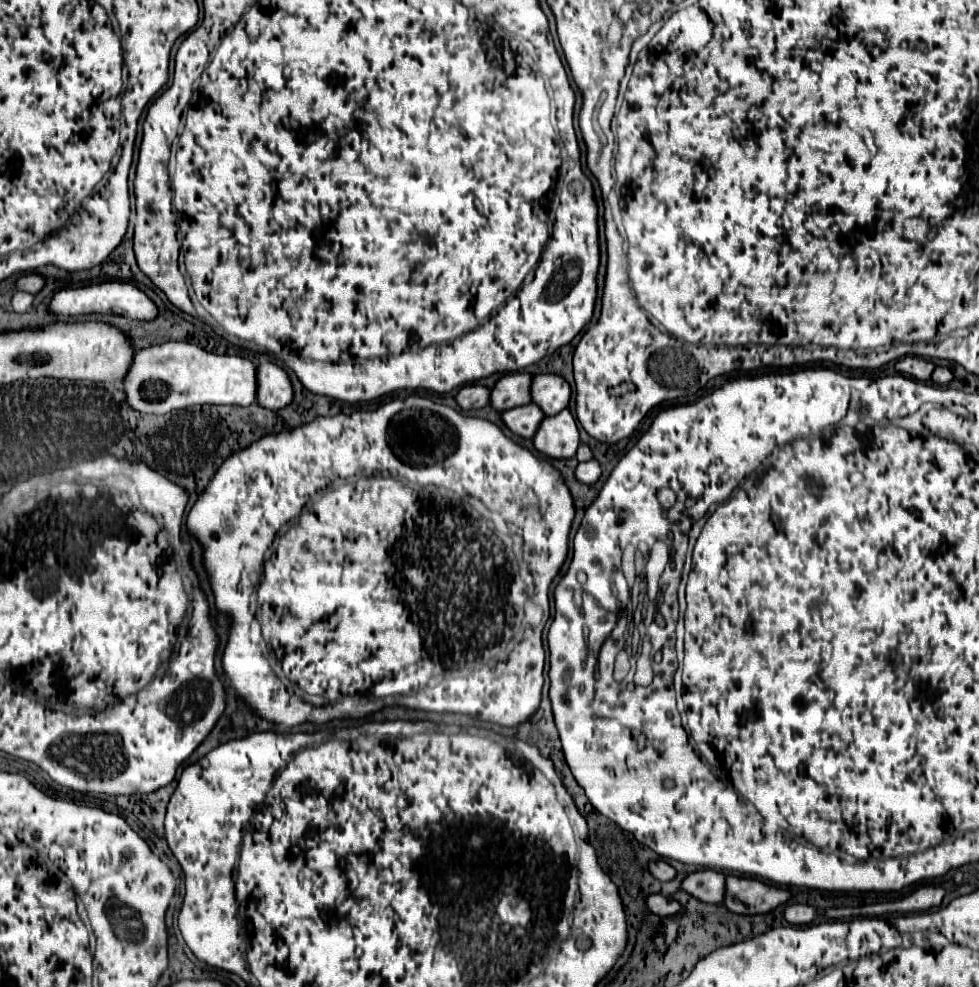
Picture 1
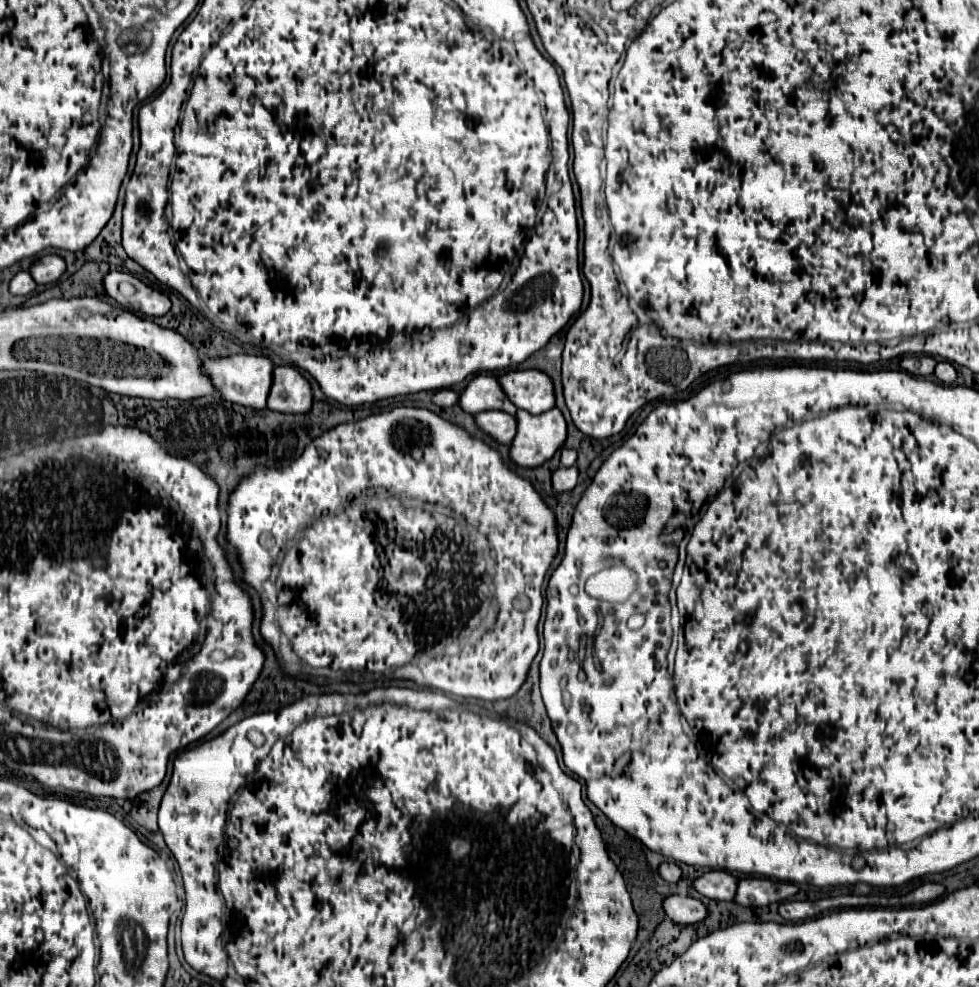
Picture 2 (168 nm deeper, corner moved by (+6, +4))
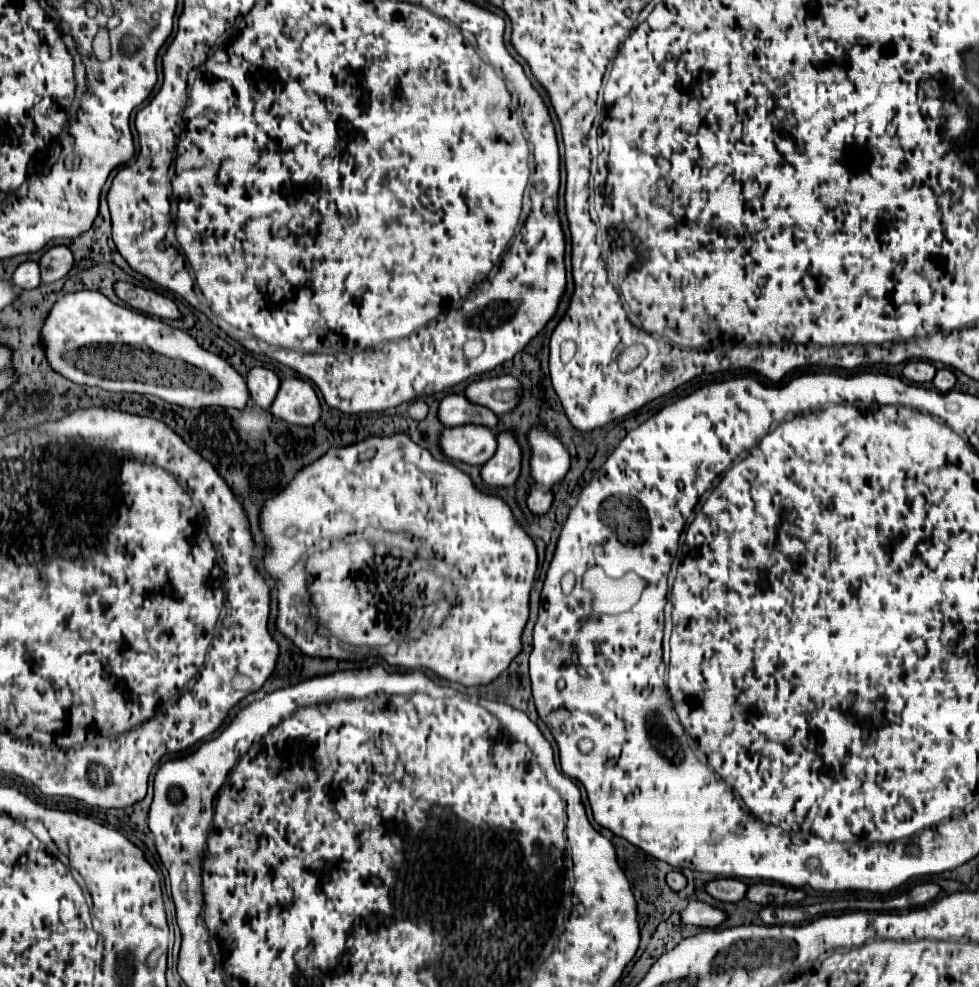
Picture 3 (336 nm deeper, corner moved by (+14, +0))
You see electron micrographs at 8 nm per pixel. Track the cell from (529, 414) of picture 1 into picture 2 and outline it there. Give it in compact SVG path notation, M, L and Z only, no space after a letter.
M489 410L477 414L475 420L483 432L487 432L491 438L495 438L501 444L511 444L511 440L517 434L517 418L509 416L507 412Z

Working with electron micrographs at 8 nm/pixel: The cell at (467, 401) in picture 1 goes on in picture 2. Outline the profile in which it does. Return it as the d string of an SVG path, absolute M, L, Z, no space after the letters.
M447 388L447 390L439 390L439 392L433 396L433 402L435 402L437 406L441 406L441 408L449 408L449 406L453 406L453 404L459 402L459 396L461 396L459 392Z

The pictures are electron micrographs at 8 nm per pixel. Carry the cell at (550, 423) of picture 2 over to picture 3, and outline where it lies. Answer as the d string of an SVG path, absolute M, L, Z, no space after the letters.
M507 432L497 438L497 452L481 466L481 478L489 488L509 488L519 478L521 448Z

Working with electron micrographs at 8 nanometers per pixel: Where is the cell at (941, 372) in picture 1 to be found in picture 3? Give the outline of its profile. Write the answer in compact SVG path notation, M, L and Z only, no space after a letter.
M947 368L937 370L937 374L935 374L935 378L933 378L933 384L935 384L937 390L949 392L949 390L953 388L953 384L955 384L955 374L953 374L951 370L947 370Z

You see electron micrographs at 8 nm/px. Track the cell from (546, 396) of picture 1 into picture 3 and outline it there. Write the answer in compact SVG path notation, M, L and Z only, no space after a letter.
M513 376L485 378L471 382L463 390L463 394L471 404L481 404L501 416L517 406L521 396L521 384Z

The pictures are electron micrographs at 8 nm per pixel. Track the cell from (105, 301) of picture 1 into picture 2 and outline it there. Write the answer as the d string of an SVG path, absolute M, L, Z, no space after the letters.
M109 272L103 278L103 288L107 296L117 300L129 312L139 312L155 318L167 314L171 308L171 302L165 294L153 290L127 272Z

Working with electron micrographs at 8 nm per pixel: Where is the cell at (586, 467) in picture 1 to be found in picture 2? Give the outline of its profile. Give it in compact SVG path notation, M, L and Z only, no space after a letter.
M577 466L557 468L557 470L553 472L553 488L555 488L557 492L573 490L575 484L577 484L577 478L579 478L579 470L577 470Z

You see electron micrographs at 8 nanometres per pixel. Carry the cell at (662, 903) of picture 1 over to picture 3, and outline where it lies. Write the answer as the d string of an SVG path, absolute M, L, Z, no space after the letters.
M689 902L689 906L681 912L683 924L701 926L701 928L717 928L727 920L727 914L707 902Z

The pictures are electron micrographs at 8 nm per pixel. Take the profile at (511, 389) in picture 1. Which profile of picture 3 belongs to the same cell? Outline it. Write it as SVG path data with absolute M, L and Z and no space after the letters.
M449 394L441 400L437 418L445 428L463 426L463 424L481 424L485 428L497 426L497 416L489 408L481 408L477 404L469 404L461 394Z

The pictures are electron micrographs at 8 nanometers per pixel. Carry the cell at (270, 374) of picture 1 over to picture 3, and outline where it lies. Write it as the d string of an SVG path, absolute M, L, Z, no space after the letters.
M285 378L277 392L277 400L271 404L271 414L297 426L313 426L321 416L321 406L315 390L301 378Z

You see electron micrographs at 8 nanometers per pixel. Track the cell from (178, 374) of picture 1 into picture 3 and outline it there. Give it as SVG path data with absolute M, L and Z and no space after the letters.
M257 366L247 374L247 384L249 384L251 396L253 396L253 404L267 410L277 396L281 380L273 370Z

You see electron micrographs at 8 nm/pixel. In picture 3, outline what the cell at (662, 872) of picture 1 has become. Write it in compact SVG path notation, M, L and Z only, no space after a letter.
M673 870L673 872L669 872L669 876L667 876L667 884L669 884L673 890L683 890L683 888L687 886L687 878L685 878L679 870Z

